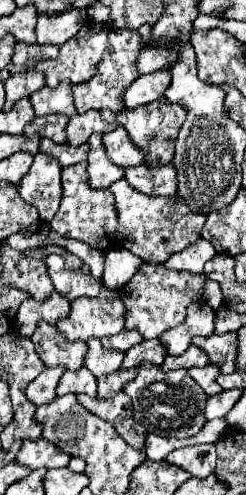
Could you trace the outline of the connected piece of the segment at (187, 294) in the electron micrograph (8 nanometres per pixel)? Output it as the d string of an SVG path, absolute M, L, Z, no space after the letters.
M143 264L137 274L121 288L121 300L125 304L125 330L139 330L145 340L159 338L165 330L185 320L185 310L193 298L203 296L205 276L169 270L163 264Z

